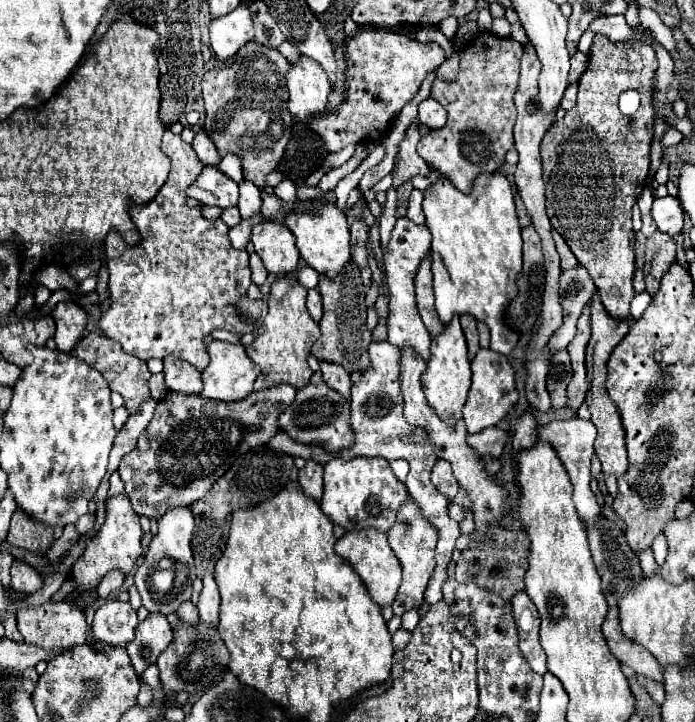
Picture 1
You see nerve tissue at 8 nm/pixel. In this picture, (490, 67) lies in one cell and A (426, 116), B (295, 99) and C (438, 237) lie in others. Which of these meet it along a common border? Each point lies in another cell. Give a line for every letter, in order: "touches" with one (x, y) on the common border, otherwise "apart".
A: touches (444, 107)
B: apart
C: touches (473, 183)

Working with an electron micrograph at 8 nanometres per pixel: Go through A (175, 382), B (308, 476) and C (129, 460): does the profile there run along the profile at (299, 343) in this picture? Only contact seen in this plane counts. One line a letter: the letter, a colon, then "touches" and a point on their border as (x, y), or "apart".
A: apart
B: apart
C: touches (276, 385)

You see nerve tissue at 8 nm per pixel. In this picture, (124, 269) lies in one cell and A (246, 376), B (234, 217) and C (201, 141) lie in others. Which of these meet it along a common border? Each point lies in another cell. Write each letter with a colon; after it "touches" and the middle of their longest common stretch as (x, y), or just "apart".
A: touches (209, 358)
B: touches (224, 222)
C: touches (196, 155)

